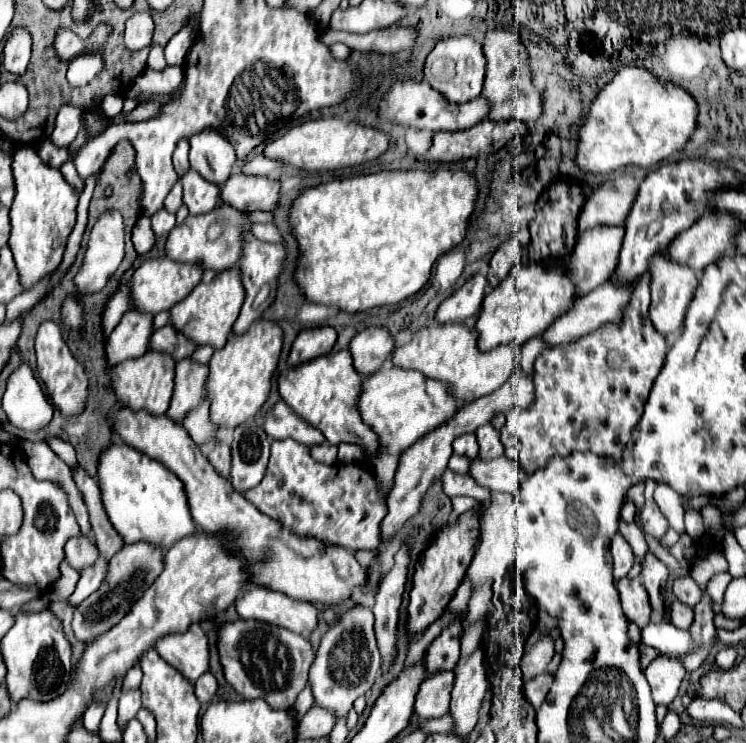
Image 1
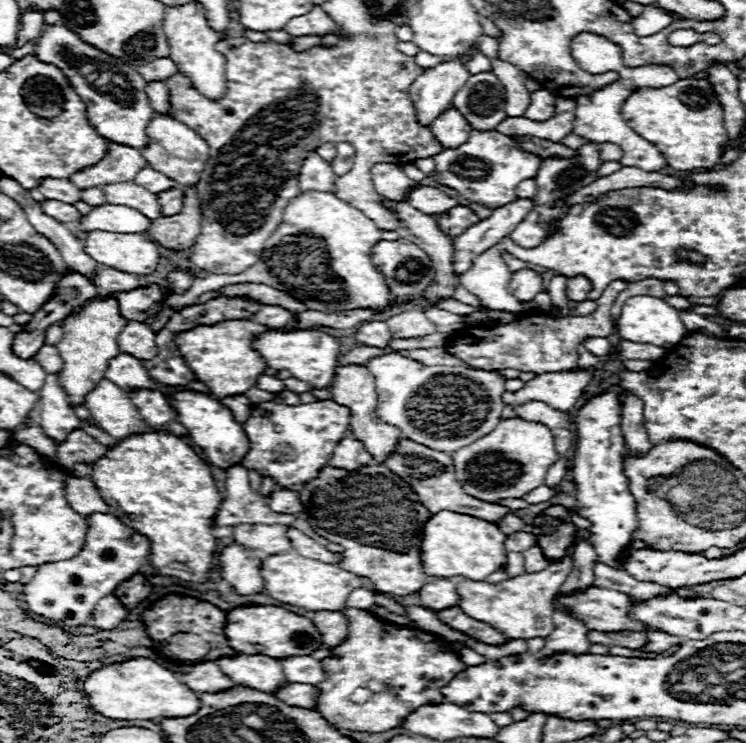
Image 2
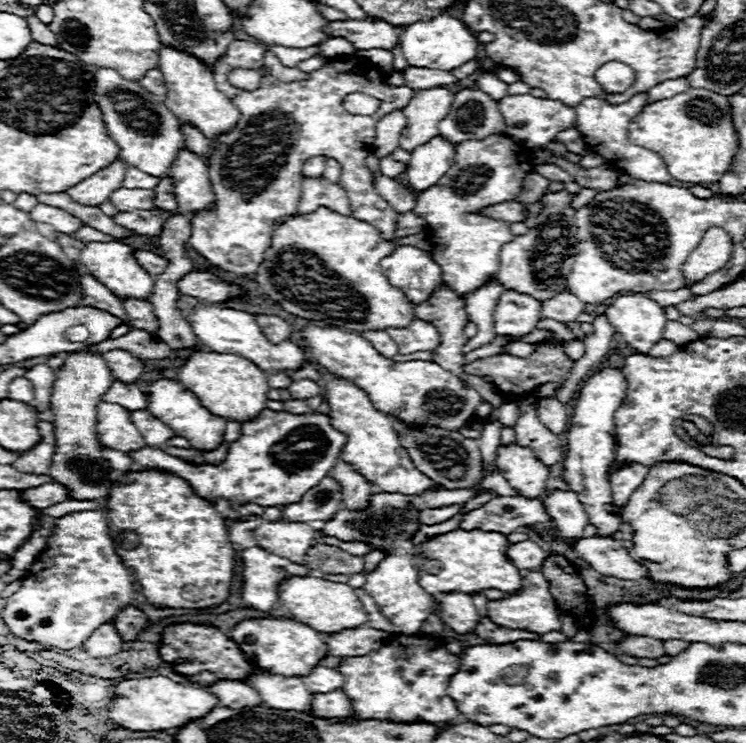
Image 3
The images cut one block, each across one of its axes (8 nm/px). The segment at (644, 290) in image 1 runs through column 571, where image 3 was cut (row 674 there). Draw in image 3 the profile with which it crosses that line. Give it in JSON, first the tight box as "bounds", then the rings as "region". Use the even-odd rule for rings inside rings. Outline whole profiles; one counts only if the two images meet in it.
{"bounds":[336,636,462,724],"region":[[[392,636],[390,644],[366,656],[346,656],[336,668],[346,676],[344,694],[350,698],[356,718],[372,718],[384,722],[430,722],[456,724],[462,714],[454,700],[446,696],[450,678],[458,672],[460,658],[450,654],[442,640],[428,636],[412,636],[408,642],[402,636]]]}

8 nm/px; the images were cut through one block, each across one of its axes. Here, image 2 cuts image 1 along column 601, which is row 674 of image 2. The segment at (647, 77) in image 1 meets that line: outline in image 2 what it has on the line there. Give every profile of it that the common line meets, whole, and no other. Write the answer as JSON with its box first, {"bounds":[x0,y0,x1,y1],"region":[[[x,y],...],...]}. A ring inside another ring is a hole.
{"bounds":[84,658,198,720],"region":[[[134,658],[122,664],[102,666],[84,682],[90,704],[96,712],[114,720],[154,720],[162,716],[190,716],[198,712],[198,694],[176,680],[174,672],[162,668],[154,660]]]}

